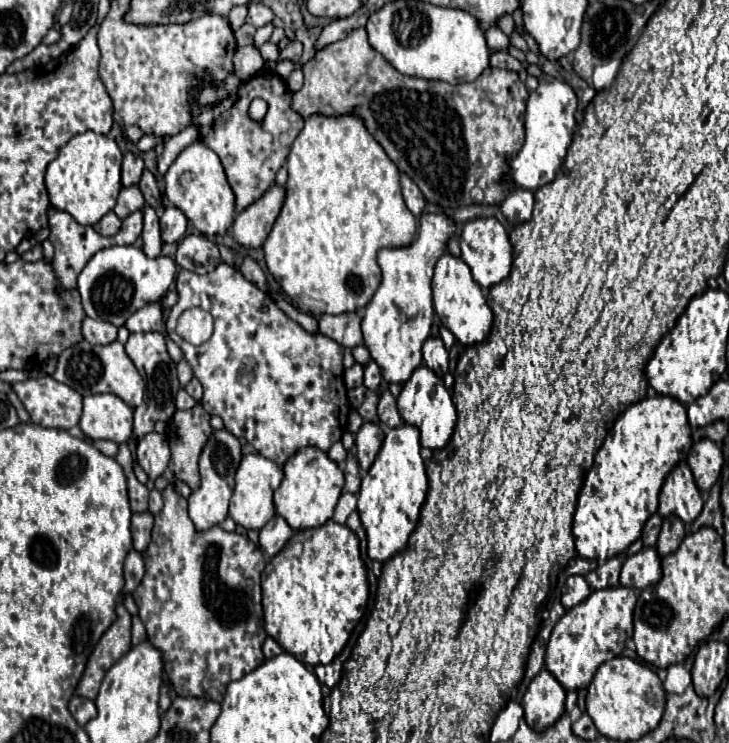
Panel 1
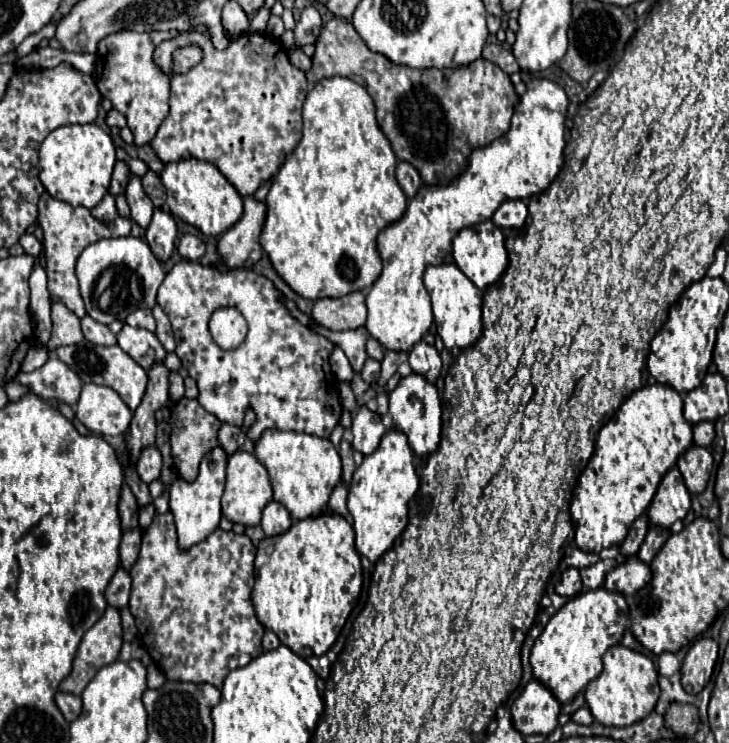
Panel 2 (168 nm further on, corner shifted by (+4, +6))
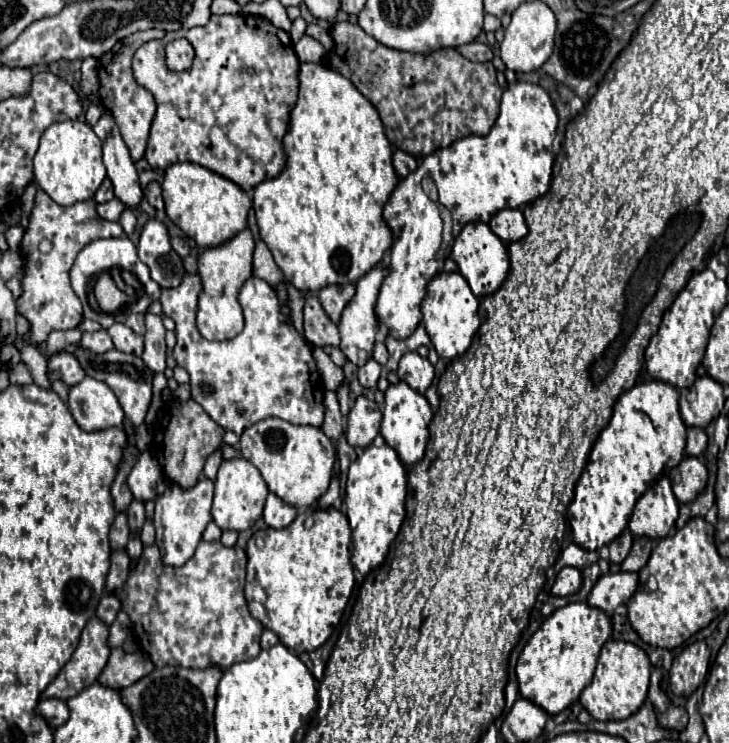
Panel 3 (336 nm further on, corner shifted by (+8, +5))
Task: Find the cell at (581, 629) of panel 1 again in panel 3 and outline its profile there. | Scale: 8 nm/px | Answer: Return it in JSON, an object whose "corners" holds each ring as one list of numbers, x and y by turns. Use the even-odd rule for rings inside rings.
{"corners":[[574,602,558,608,528,640,518,658,516,676,520,696,538,704,548,714,562,712,576,702,582,688,592,682,598,654,610,638,612,620,604,610,594,608,588,602]]}

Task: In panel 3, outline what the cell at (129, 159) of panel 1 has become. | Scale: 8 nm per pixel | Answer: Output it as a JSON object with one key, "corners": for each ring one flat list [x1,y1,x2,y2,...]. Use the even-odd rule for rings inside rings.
{"corners":[[106,178,104,182,102,182,102,186,98,188,98,192,96,192,96,196,94,196,94,200,96,202,108,202,108,200,112,200,114,198,114,190,112,190,112,182]]}

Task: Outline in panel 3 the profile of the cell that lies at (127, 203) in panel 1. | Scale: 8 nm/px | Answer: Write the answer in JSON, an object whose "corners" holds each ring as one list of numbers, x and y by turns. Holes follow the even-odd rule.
{"corners":[[126,208,126,210,122,212,122,216,120,216,120,226,124,228,124,232,126,232,126,234,132,234,132,232,134,232,136,216,134,216,134,212,132,212,130,208]]}

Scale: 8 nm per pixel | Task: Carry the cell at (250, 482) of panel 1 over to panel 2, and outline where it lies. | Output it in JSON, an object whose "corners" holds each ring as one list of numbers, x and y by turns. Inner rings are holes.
{"corners":[[236,451,228,459,228,467,226,467,226,485,224,485,224,495,222,495,222,515,232,523,240,523,244,527,254,527,254,525,260,525,262,509,270,501,272,501,272,485,270,485,270,477,268,477,266,467,260,465,260,461,252,453]]}

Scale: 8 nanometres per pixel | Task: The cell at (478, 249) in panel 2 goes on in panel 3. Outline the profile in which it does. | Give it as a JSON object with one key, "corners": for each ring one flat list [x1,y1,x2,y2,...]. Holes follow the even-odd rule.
{"corners":[[472,222,462,228,462,232,458,234,454,248,452,248,452,260,456,262,458,272,466,278,466,282,470,284,470,288,476,296,486,296,486,294,496,292,500,288,500,284,504,282,508,268,510,268,508,250,506,250,504,242,484,222]]}

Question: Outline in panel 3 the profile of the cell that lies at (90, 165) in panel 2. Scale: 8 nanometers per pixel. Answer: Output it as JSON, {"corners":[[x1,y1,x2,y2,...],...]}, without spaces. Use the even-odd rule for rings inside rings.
{"corners":[[66,120,46,128,34,156,34,176,36,184,60,206,72,206,74,202,94,198,106,178,106,168,102,162,102,142,92,126,84,120]]}

